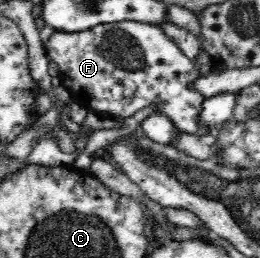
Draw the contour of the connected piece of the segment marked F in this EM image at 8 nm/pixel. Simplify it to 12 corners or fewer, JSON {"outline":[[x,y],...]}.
{"outline":[[162,28],[54,30],[43,45],[74,106],[126,119],[148,103],[183,133],[205,97]]}

